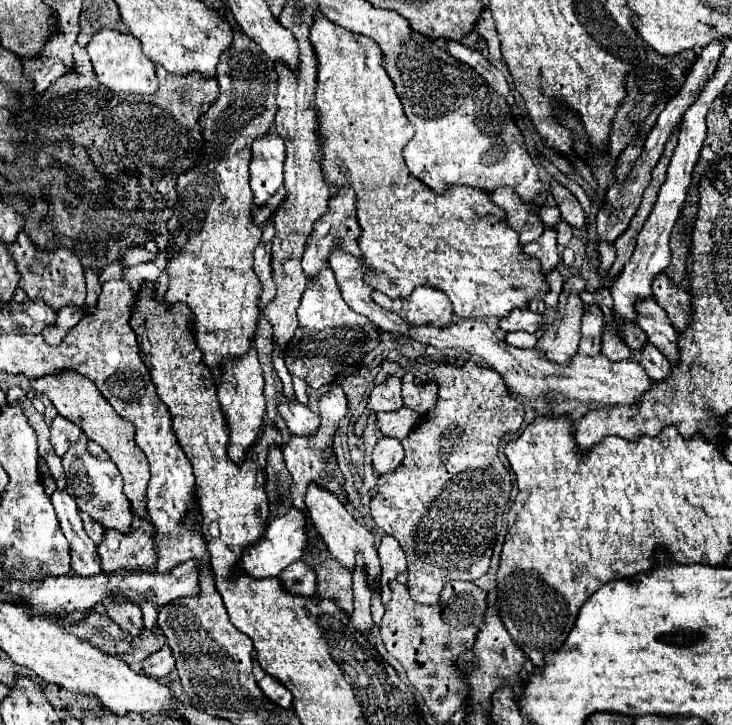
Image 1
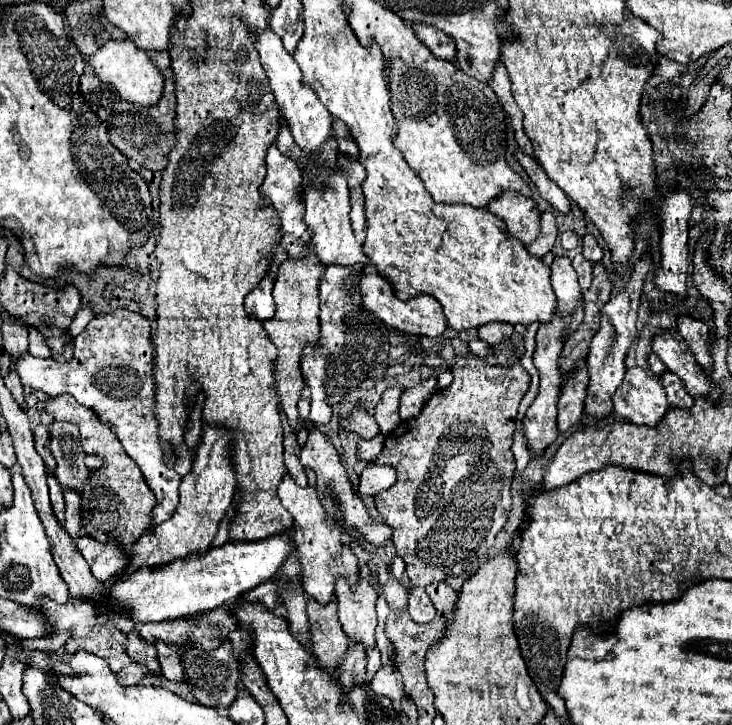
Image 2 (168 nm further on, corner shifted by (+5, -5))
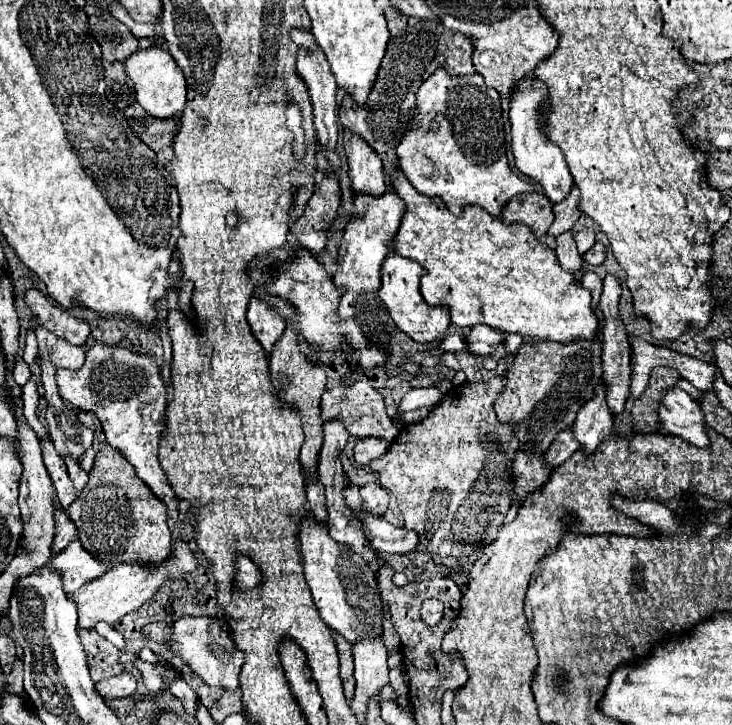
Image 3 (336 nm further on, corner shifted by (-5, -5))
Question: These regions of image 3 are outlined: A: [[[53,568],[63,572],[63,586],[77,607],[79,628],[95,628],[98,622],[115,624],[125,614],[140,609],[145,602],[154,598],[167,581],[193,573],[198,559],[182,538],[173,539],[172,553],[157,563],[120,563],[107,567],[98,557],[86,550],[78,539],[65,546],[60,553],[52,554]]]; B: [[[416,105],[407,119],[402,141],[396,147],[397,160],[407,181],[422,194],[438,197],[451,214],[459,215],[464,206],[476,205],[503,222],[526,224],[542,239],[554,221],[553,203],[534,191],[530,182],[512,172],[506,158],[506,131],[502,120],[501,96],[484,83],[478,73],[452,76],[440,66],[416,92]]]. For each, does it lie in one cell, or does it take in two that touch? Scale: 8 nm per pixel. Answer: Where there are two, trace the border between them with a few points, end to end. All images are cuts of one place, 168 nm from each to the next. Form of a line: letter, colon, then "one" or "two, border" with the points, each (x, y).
A: two, border (109, 567), (95, 579), (84, 583), (68, 594)
B: two, border (534, 192), (515, 195), (500, 210), (500, 216)

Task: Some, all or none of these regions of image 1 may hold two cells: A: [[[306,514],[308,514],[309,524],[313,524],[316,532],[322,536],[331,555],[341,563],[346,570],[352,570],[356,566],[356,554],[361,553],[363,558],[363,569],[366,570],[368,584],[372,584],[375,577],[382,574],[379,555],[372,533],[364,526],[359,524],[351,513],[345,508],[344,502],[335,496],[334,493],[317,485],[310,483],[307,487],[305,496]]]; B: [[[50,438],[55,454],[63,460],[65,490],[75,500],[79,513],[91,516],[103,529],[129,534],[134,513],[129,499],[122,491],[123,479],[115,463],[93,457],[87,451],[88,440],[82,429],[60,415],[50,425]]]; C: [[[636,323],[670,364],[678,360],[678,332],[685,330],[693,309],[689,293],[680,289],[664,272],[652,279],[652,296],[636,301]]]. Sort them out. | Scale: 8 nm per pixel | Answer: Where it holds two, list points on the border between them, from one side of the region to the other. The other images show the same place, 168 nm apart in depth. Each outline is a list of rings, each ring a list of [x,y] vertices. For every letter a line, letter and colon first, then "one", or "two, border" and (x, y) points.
A: one
B: two, border (83, 436), (64, 453), (63, 457)
C: two, border (652, 295), (652, 298), (665, 311), (668, 320), (677, 332)

